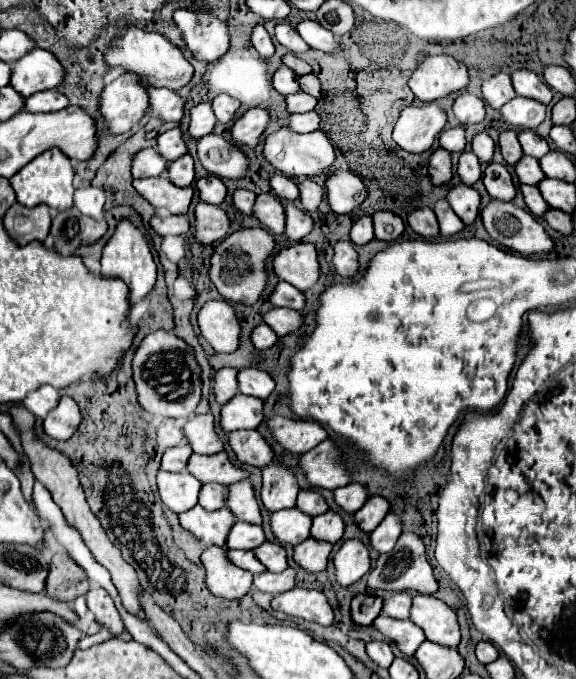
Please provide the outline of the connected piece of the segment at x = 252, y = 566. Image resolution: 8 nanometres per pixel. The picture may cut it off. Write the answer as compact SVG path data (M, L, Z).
M229 550L229 556L231 556L231 562L235 562L243 570L249 570L253 574L267 572L267 568L259 562L255 552L251 552L251 550Z

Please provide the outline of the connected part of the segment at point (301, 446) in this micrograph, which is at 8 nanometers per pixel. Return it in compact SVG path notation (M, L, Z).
M273 416L271 420L267 420L267 426L277 436L277 440L291 452L309 452L329 436L327 430L313 420Z

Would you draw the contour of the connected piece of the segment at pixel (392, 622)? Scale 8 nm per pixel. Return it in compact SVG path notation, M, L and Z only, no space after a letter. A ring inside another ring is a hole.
M379 614L373 624L381 630L381 634L389 642L395 642L395 646L407 656L413 656L415 650L425 640L423 630L417 624L413 624L411 620L395 620L395 618Z

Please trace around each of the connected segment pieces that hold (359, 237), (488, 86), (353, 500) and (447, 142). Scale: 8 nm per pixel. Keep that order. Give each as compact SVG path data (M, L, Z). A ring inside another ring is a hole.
M363 216L359 218L353 228L351 228L351 242L355 246L365 246L369 244L371 240L375 240L375 232L373 232L373 222L369 216Z
M499 72L493 78L489 78L489 80L483 82L483 98L495 110L499 110L505 102L509 102L515 96L517 94L513 90L511 76L507 72Z
M347 484L337 488L335 492L335 502L345 510L345 512L357 512L365 502L367 502L367 488L363 484Z
M459 126L459 128L451 128L451 130L441 132L439 134L439 146L445 148L447 152L463 152L467 146L465 130Z

